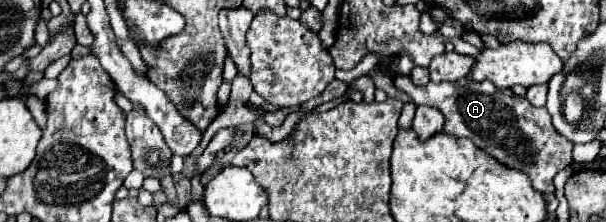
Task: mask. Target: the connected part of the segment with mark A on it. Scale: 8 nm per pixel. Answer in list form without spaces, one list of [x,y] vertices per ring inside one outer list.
[[[402,74],[394,78],[394,86],[400,92],[408,94],[416,104],[426,104],[426,106],[438,108],[446,118],[446,122],[444,122],[446,134],[454,134],[458,138],[470,138],[478,148],[482,148],[486,154],[490,154],[504,166],[524,172],[532,180],[532,186],[542,194],[554,192],[552,178],[556,176],[556,172],[560,172],[562,168],[566,168],[572,162],[572,156],[570,156],[572,142],[554,130],[548,110],[528,104],[528,100],[524,96],[516,96],[516,94],[512,94],[512,90],[500,90],[500,94],[498,94],[498,88],[492,82],[480,84],[480,82],[474,82],[468,78],[460,78],[458,82],[440,82],[440,84],[428,82],[426,86],[416,86],[410,80],[410,76],[402,76]]]

